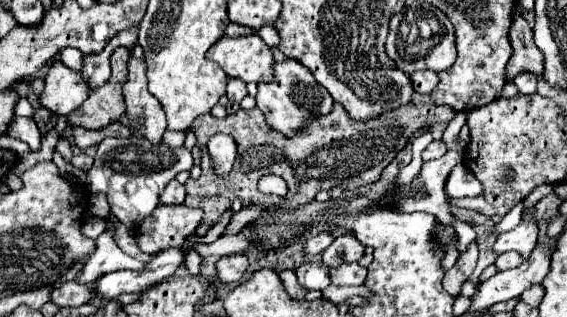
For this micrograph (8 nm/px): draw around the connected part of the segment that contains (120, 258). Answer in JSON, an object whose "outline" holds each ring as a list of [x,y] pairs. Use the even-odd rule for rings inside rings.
{"outline":[[[103,232],[95,240],[95,244],[97,244],[95,254],[91,254],[91,258],[81,268],[81,274],[77,278],[81,284],[95,284],[103,274],[109,274],[115,270],[123,270],[123,268],[141,270],[145,266],[141,260],[135,260],[127,256],[123,250],[119,250],[111,232]]]}

